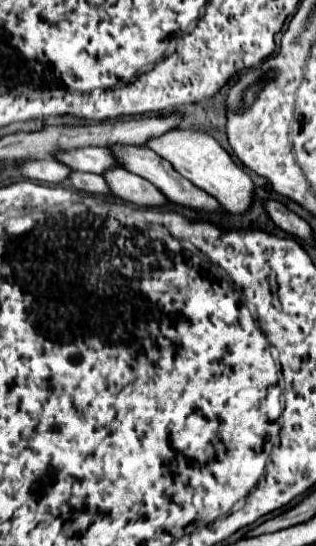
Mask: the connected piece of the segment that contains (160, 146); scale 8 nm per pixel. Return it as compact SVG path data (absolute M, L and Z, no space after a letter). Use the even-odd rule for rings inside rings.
M170 129L164 135L158 135L146 143L154 153L158 153L162 159L170 161L172 167L186 177L196 187L204 189L208 195L212 195L226 211L230 213L246 213L252 205L252 193L254 185L250 177L244 173L244 169L220 147L220 143L202 131L192 129Z

